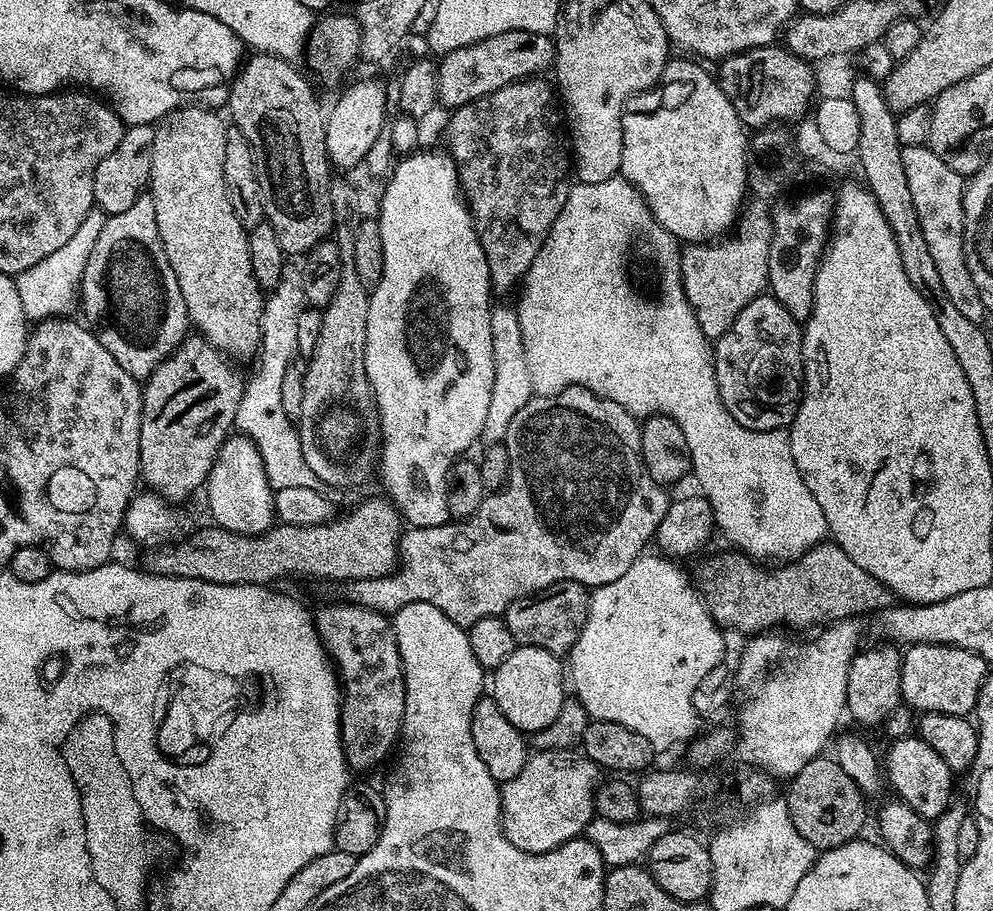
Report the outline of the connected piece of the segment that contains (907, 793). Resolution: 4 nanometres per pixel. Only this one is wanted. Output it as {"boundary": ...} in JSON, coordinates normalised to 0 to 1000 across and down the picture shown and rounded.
{"boundary":[[[922,806],[897,813],[893,819],[895,821],[892,856],[893,859],[894,856],[898,859],[898,865],[902,868],[899,870],[930,900],[942,902],[961,877],[959,870],[961,849],[957,845],[957,841],[953,841],[953,836],[949,836],[949,831],[938,819],[933,819],[933,814]]]}

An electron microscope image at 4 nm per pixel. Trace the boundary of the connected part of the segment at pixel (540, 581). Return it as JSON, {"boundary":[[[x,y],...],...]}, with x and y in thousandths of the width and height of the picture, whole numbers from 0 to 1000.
{"boundary":[[[575,425],[557,435],[537,434],[536,439],[530,441],[530,446],[522,450],[522,454],[518,454],[518,463],[514,463],[506,485],[516,501],[511,531],[488,543],[485,555],[477,560],[477,564],[470,573],[452,573],[428,580],[412,578],[403,591],[402,618],[399,626],[391,632],[353,638],[351,645],[354,647],[351,648],[349,654],[353,662],[363,663],[378,672],[398,674],[401,670],[405,670],[405,665],[413,661],[433,661],[433,665],[441,665],[441,670],[445,670],[449,678],[453,678],[461,688],[470,692],[477,687],[477,683],[485,683],[485,678],[490,676],[507,677],[518,660],[545,650],[547,645],[553,645],[555,641],[564,641],[568,637],[573,637],[587,641],[593,648],[605,645],[607,641],[626,634],[626,630],[630,630],[630,626],[638,621],[640,614],[650,609],[652,602],[649,600],[660,589],[661,578],[665,576],[673,559],[675,544],[669,541],[672,540],[670,532],[655,525],[655,516],[651,516],[651,507],[647,503],[645,465],[641,458],[634,456],[626,446],[622,446],[622,441],[608,439],[592,426]]]}

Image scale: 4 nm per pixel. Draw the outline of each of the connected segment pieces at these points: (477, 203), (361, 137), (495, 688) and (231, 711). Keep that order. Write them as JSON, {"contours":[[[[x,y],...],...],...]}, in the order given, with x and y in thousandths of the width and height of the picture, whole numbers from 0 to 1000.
{"contours":[[[[548,86],[519,88],[506,94],[506,99],[497,99],[458,120],[447,141],[449,162],[463,190],[463,205],[475,231],[479,256],[493,292],[495,315],[501,322],[519,317],[527,308],[550,266],[558,239],[562,239],[572,221],[574,162],[566,144],[562,105],[553,92]]],[[[363,88],[348,97],[341,102],[343,105],[339,108],[334,124],[332,122],[329,124],[326,138],[331,177],[342,184],[354,184],[368,175],[378,153],[389,137],[387,114],[392,113],[388,93],[383,93],[379,88]]],[[[522,709],[506,727],[506,731],[497,734],[493,742],[493,764],[498,768],[499,774],[518,793],[518,797],[526,805],[535,806],[545,804],[546,800],[552,799],[562,788],[570,767],[570,733],[564,730],[565,721],[559,716],[551,716],[538,709]]],[[[198,720],[182,722],[172,729],[161,742],[161,751],[157,754],[157,796],[153,799],[153,821],[157,821],[157,830],[165,834],[165,839],[173,839],[173,843],[205,843],[222,817],[226,817],[226,808],[234,804],[234,795],[242,790],[242,786],[264,784],[268,779],[268,744],[263,738],[230,738],[222,733],[213,733],[210,729],[201,729]]]]}

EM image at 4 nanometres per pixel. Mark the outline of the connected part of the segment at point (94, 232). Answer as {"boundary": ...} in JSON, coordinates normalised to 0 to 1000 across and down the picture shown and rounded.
{"boundary":[[[94,228],[89,233],[79,254],[66,266],[65,270],[47,280],[41,288],[35,289],[15,302],[18,327],[21,328],[22,340],[26,351],[39,353],[51,347],[66,347],[74,336],[78,335],[81,307],[85,303],[87,288],[90,286],[91,276],[99,263],[106,247],[108,237],[101,229]]]}

